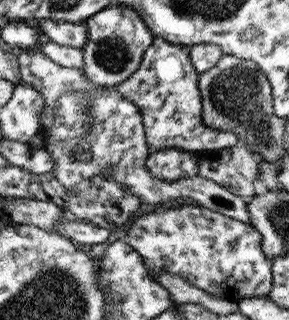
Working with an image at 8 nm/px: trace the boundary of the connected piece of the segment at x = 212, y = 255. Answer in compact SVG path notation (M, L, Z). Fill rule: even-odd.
M188 202L142 209L138 214L123 229L122 240L129 243L141 255L144 259L145 269L149 271L149 274L158 271L175 274L188 284L207 292L206 294L210 294L210 296L216 296L216 298L236 304L242 298L267 298L267 294L272 288L270 261L261 251L261 234L258 234L258 231L254 230L254 227L249 223L228 218L226 215Z

